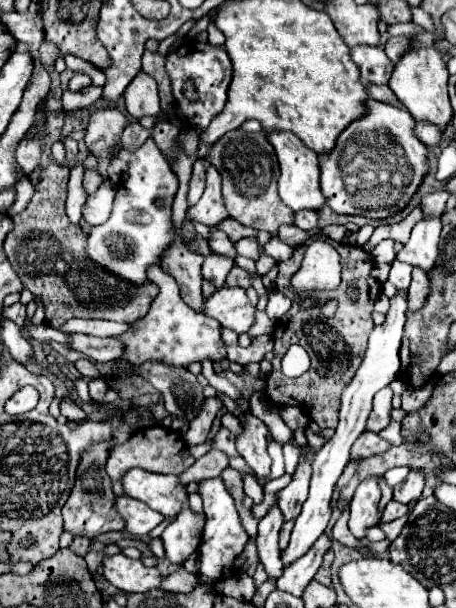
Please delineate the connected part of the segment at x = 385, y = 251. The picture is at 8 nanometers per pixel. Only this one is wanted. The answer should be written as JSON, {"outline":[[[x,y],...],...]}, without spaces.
{"outline":[[[386,239],[383,240],[375,249],[371,252],[374,256],[373,259],[377,263],[389,263],[395,259],[394,244],[395,240]]]}

